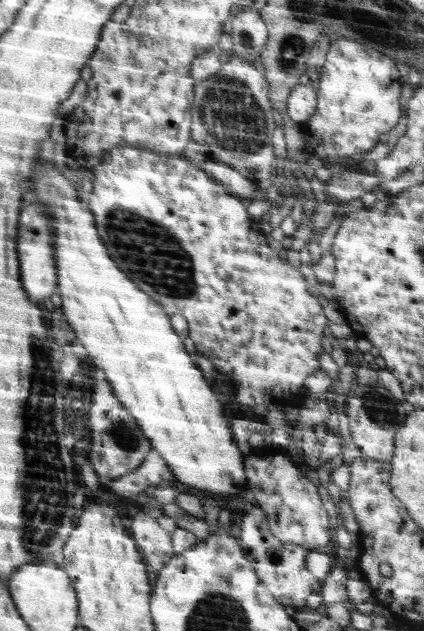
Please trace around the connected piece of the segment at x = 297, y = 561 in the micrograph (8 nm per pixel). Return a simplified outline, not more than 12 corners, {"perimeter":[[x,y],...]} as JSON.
{"perimeter":[[260,508],[240,543],[279,603],[305,608],[324,580],[306,567],[316,549],[278,540]]}

